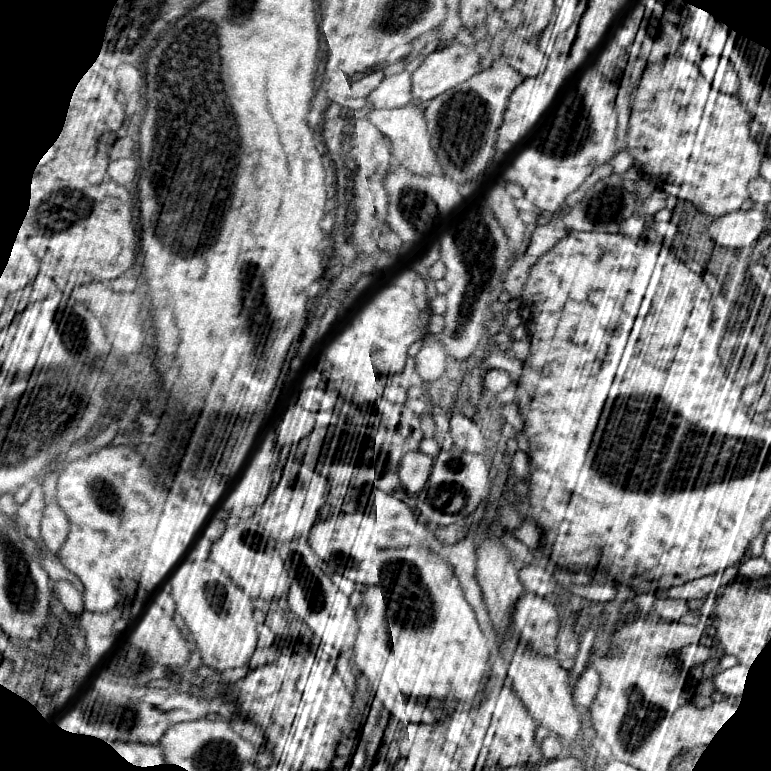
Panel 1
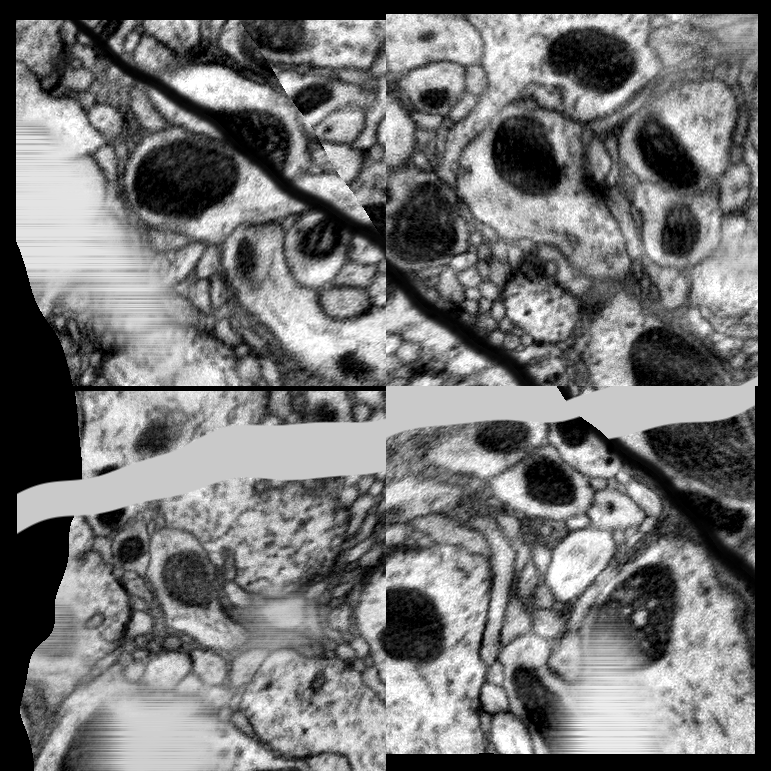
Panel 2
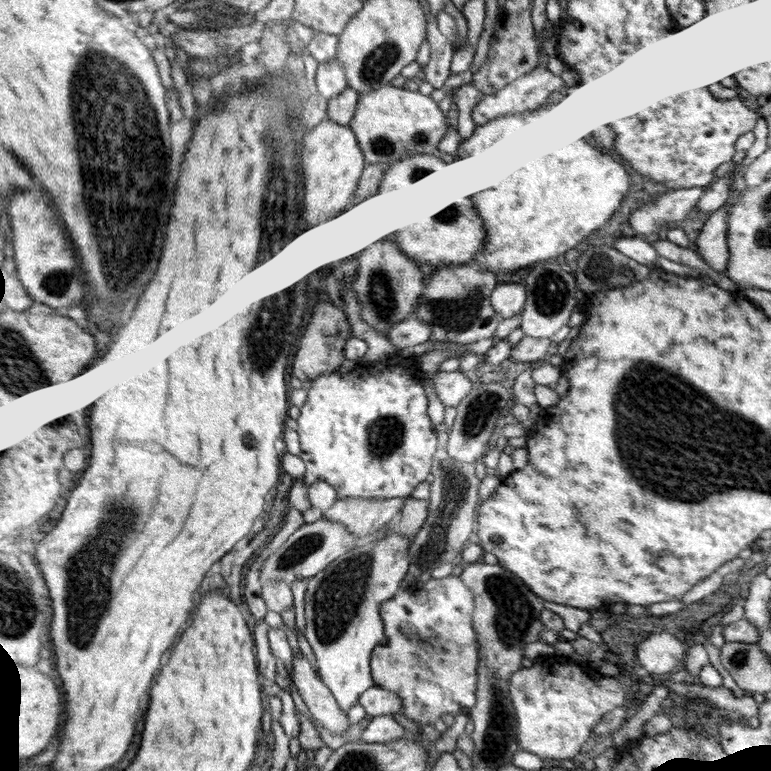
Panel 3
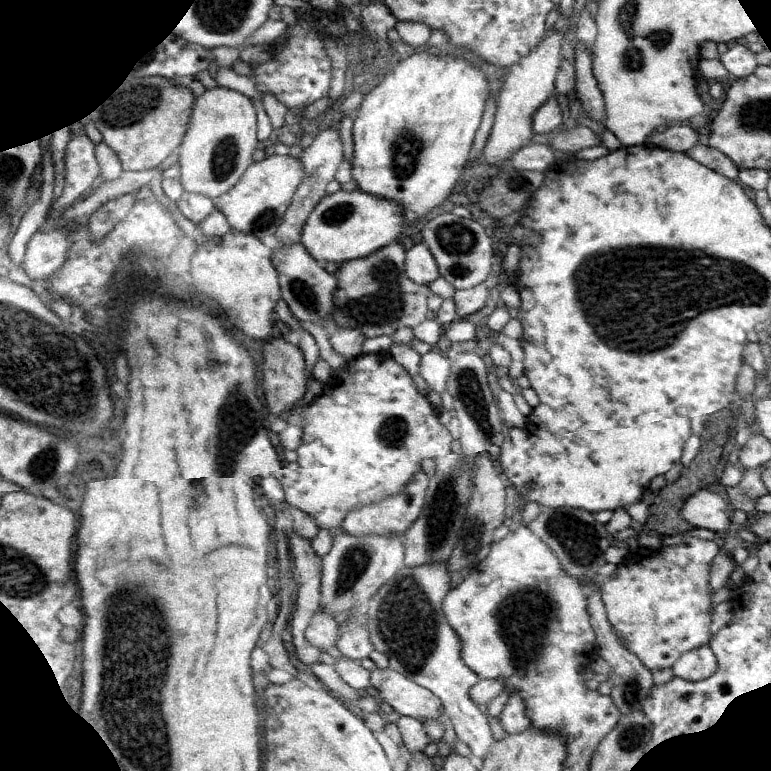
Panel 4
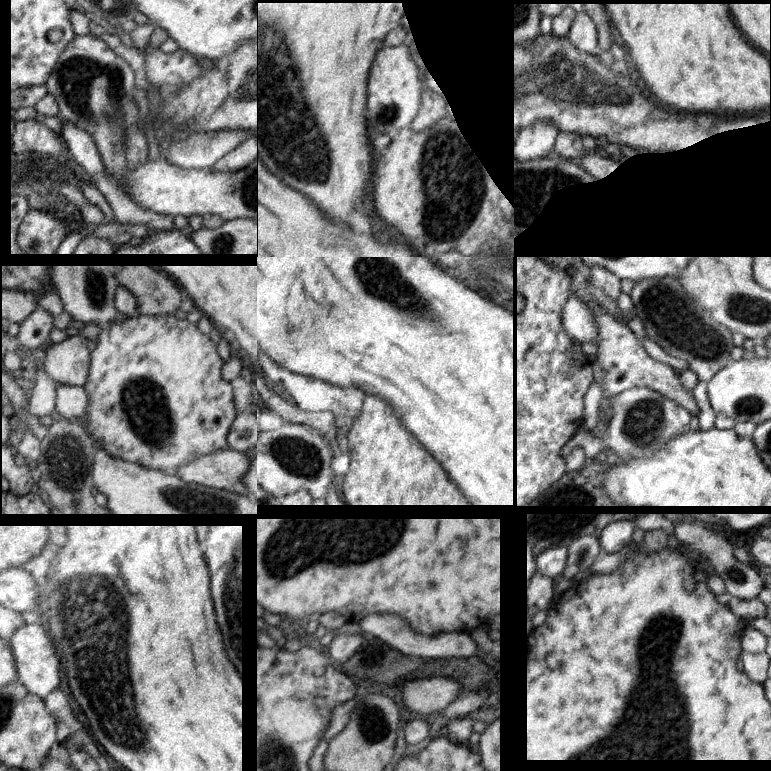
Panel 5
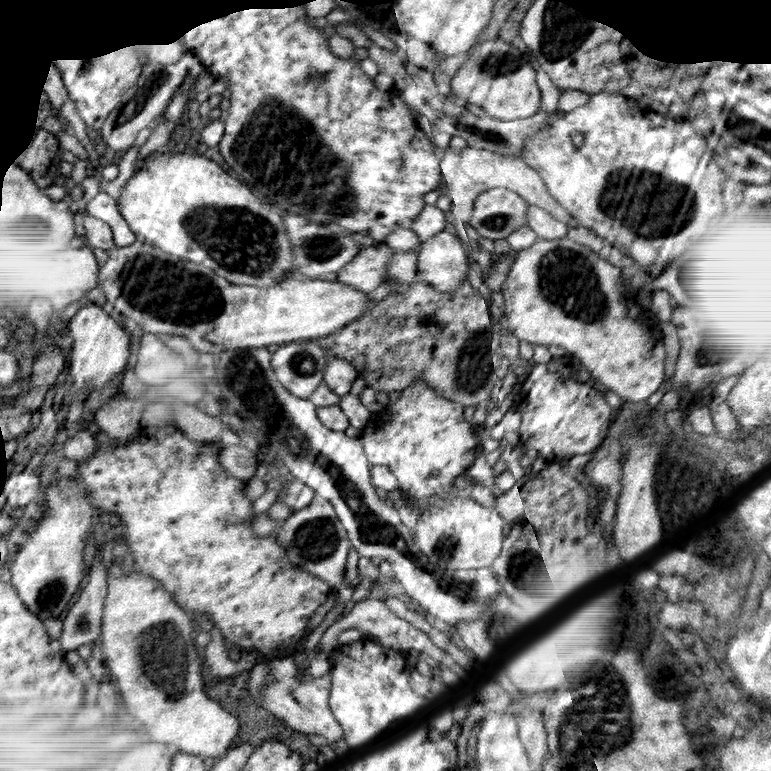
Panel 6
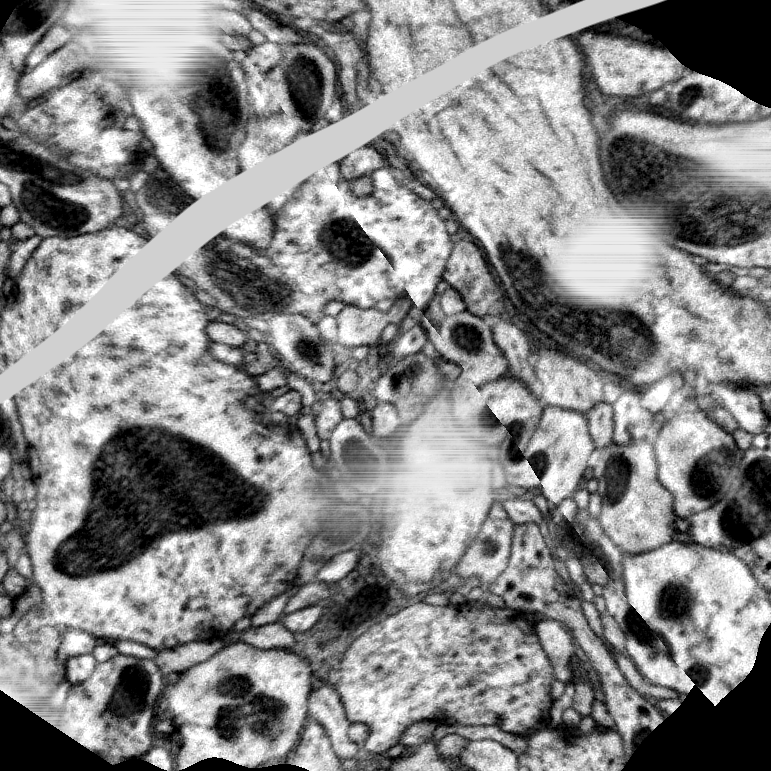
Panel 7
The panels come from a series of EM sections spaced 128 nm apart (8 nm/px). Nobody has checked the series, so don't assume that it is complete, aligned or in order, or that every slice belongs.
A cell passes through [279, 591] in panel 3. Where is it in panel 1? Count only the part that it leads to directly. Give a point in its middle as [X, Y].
[368, 158]

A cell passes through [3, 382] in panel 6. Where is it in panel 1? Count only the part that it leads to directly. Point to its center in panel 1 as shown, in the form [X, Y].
[733, 681]

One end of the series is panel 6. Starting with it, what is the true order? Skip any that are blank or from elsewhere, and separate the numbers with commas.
6, 2, 1, 4, 3, 7, 5

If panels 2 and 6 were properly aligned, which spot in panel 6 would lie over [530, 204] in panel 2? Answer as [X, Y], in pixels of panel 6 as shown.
[566, 321]

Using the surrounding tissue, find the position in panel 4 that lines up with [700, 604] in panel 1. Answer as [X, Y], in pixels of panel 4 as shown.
[701, 136]

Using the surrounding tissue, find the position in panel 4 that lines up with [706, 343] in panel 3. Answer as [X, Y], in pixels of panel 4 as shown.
[625, 208]

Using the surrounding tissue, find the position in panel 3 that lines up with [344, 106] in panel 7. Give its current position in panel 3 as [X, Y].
[280, 528]

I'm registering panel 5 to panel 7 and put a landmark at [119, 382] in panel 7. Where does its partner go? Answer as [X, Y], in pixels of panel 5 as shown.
[444, 544]

